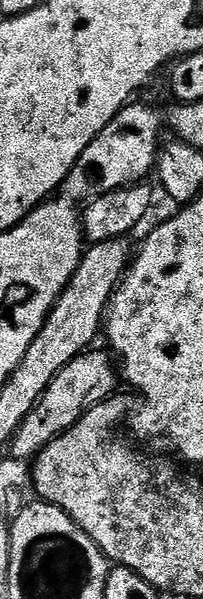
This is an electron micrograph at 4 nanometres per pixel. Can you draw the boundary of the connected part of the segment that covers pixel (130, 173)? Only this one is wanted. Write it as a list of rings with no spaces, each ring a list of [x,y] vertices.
[[[129,102],[114,119],[82,150],[78,162],[70,170],[62,185],[63,191],[73,201],[80,202],[91,196],[101,196],[124,188],[127,184],[138,184],[156,167],[156,158],[162,147],[160,140],[160,116],[144,104]]]

